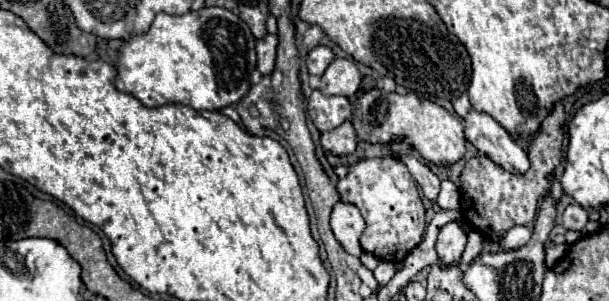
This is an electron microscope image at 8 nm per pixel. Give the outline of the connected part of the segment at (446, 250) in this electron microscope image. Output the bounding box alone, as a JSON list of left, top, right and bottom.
[437,222,467,268]

